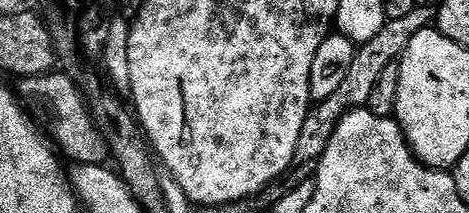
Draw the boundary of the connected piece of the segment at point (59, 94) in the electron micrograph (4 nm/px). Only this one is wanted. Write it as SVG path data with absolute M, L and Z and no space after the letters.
M67 74L40 75L37 79L22 79L19 84L19 87L16 87L17 94L31 108L34 106L36 110L43 111L54 122L52 139L63 156L71 155L74 161L100 164L105 164L111 158L110 147L87 106L87 96Z

